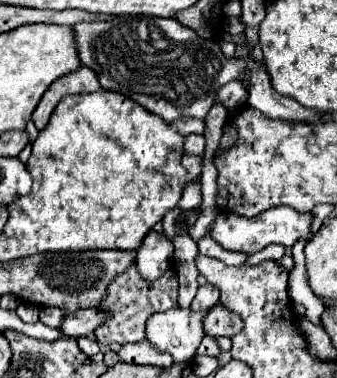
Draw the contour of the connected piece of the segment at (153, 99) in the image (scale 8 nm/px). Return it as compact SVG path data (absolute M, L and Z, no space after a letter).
M116 16L114 20L106 22L82 22L74 24L74 40L76 40L76 52L80 56L80 62L88 68L92 68L98 74L100 86L104 90L120 92L140 106L144 106L148 112L160 116L166 122L172 122L182 116L190 118L204 118L208 110L212 108L212 102L216 98L216 92L230 80L240 80L250 84L250 106L260 110L268 118L280 118L280 120L306 120L314 122L320 118L320 112L314 112L310 108L300 106L296 100L278 94L272 84L270 76L264 68L264 64L258 64L250 54L244 58L226 58L220 52L218 42L200 38L194 30L182 26L174 18L158 18L158 16Z

